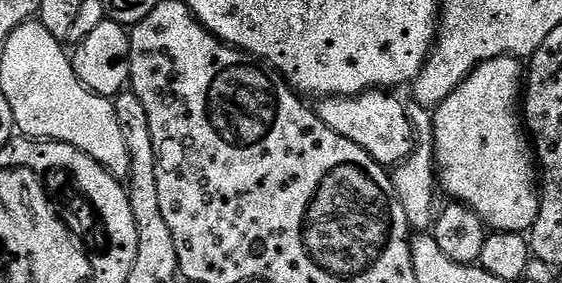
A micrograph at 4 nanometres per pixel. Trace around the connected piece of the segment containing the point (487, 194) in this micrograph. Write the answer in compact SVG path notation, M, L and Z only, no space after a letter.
M499 57L498 59L490 59L480 64L462 84L455 89L441 105L437 105L434 110L432 122L436 130L434 131L434 139L436 140L436 167L438 170L438 185L441 190L444 189L449 193L453 202L461 205L467 205L468 208L483 219L485 226L489 230L498 233L522 233L527 234L536 216L540 210L540 190L538 188L538 162L534 156L534 146L530 140L529 134L526 132L526 126L522 120L522 82L526 77L526 69L517 58Z

